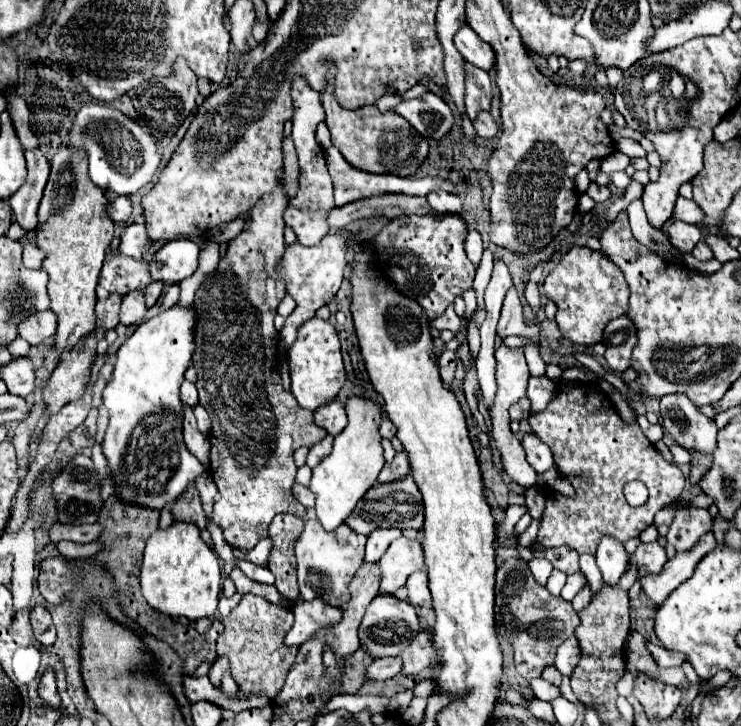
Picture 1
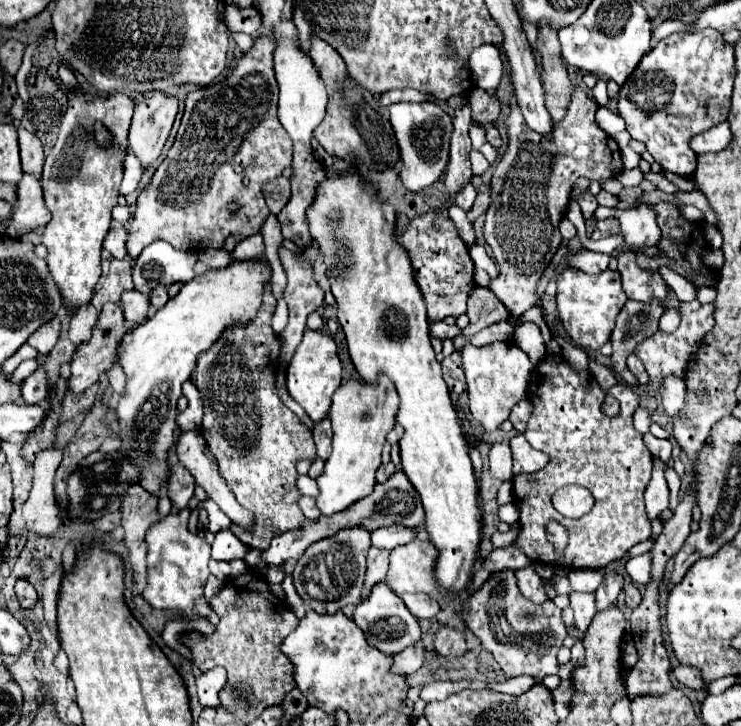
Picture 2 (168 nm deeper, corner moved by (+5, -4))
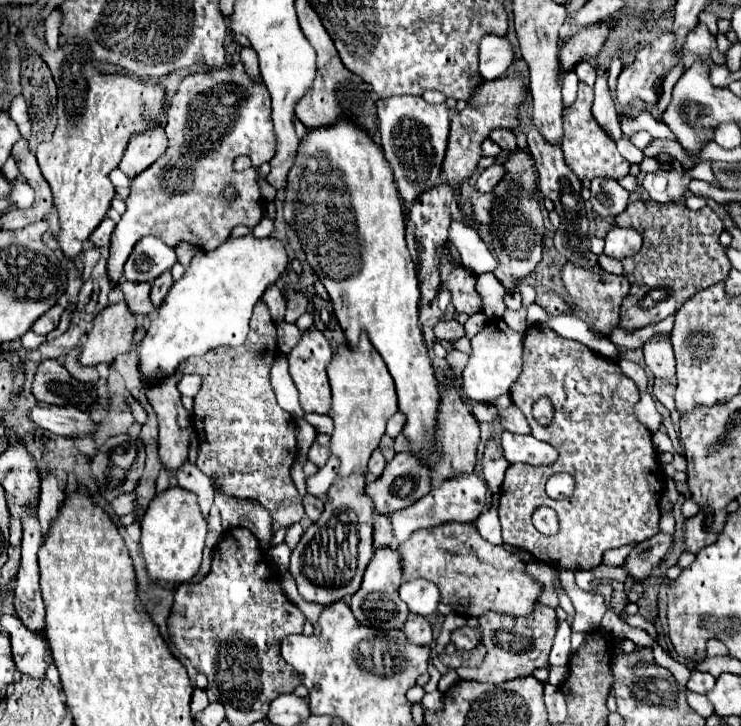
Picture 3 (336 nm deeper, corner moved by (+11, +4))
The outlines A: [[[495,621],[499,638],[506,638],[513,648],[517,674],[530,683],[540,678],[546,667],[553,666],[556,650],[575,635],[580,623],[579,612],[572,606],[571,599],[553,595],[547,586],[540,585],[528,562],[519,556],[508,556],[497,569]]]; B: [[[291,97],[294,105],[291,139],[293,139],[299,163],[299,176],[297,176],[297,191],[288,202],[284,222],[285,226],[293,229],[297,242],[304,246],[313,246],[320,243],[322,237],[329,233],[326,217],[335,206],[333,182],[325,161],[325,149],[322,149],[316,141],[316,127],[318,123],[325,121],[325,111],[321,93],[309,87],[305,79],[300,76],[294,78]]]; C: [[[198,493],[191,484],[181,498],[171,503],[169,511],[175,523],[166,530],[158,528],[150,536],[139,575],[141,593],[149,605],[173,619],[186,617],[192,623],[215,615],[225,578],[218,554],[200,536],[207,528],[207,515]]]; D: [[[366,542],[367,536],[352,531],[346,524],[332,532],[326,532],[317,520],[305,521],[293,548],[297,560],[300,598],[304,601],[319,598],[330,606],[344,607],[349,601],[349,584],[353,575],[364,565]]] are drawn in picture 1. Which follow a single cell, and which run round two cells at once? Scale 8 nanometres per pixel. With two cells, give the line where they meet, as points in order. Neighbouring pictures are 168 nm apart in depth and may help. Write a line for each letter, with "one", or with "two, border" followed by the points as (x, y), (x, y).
A: one
B: one
C: two, border (175, 522), (191, 522), (200, 531)
D: one

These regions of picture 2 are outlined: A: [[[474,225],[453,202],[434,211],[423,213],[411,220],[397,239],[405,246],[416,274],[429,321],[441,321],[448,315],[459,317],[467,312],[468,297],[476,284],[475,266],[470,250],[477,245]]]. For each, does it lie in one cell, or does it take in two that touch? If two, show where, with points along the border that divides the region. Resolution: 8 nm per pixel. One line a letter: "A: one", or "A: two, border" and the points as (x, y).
A: two, border (447, 206), (447, 214), (458, 236), (470, 249)

